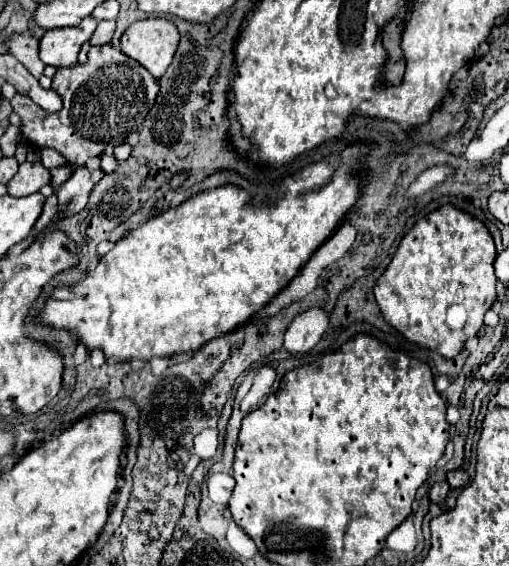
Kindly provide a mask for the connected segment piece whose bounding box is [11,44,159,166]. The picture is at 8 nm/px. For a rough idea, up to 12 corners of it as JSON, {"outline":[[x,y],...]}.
{"outline":[[119,48],[59,68],[57,114],[15,94],[23,134],[71,164],[137,130],[159,82]]}

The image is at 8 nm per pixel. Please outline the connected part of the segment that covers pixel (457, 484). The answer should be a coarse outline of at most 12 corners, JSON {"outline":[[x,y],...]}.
{"outline":[[453,470],[447,474],[451,490],[469,484],[465,470]]}

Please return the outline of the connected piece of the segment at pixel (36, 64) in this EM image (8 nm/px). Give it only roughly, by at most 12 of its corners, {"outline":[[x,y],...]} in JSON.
{"outline":[[15,34],[9,50],[35,78],[43,76],[37,38]]}

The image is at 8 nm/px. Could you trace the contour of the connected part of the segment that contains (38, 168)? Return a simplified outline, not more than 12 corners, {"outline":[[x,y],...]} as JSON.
{"outline":[[23,162],[9,180],[13,198],[39,192],[51,176],[43,164]]}

